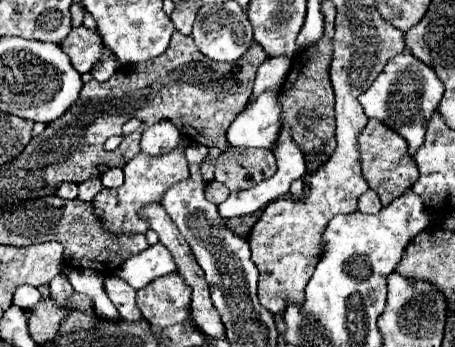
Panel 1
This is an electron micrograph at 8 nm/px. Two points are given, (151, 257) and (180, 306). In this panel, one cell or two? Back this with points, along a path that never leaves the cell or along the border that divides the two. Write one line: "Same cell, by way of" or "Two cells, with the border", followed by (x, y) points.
Two cells, with the border (137, 291), (140, 288), (144, 288), (144, 286), (148, 286), (152, 280), (177, 271)

